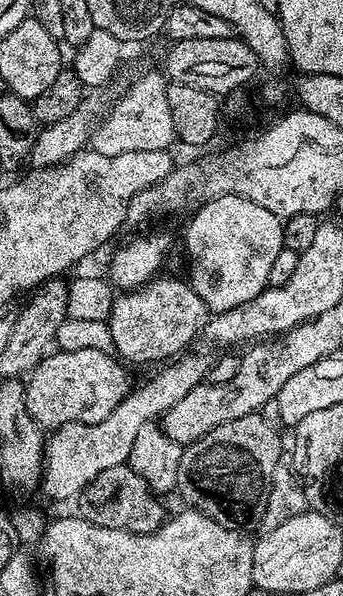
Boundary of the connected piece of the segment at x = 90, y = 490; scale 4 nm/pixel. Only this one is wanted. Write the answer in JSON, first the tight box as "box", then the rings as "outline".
{"box":[75,463,167,535],"outline":[[[128,463],[115,465],[95,477],[75,500],[80,518],[87,520],[91,525],[99,525],[103,529],[119,529],[146,535],[159,529],[167,518],[165,507],[160,503],[158,496],[149,487],[139,473],[130,469]]]}

